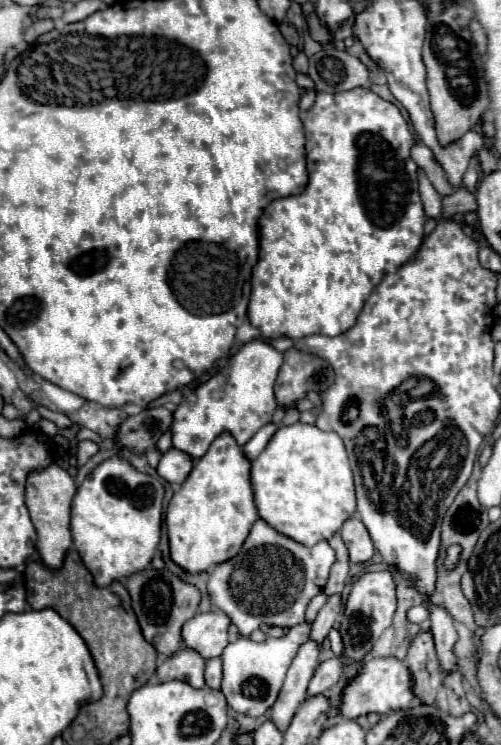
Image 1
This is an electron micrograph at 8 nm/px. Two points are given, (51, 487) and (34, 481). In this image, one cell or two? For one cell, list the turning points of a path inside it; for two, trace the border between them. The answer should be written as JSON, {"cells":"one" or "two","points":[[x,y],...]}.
{"cells":"one","points":[[42,487]]}

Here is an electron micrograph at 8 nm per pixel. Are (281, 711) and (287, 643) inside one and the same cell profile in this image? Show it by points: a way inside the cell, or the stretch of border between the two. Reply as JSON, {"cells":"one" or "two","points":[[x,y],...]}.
{"cells":"two","points":[[269,712],[282,689],[288,668],[296,655],[297,649],[309,639]]}

